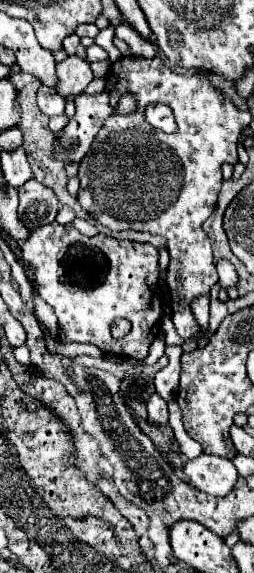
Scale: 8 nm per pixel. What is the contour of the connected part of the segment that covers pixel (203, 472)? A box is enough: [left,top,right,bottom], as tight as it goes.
[184,454,238,496]

